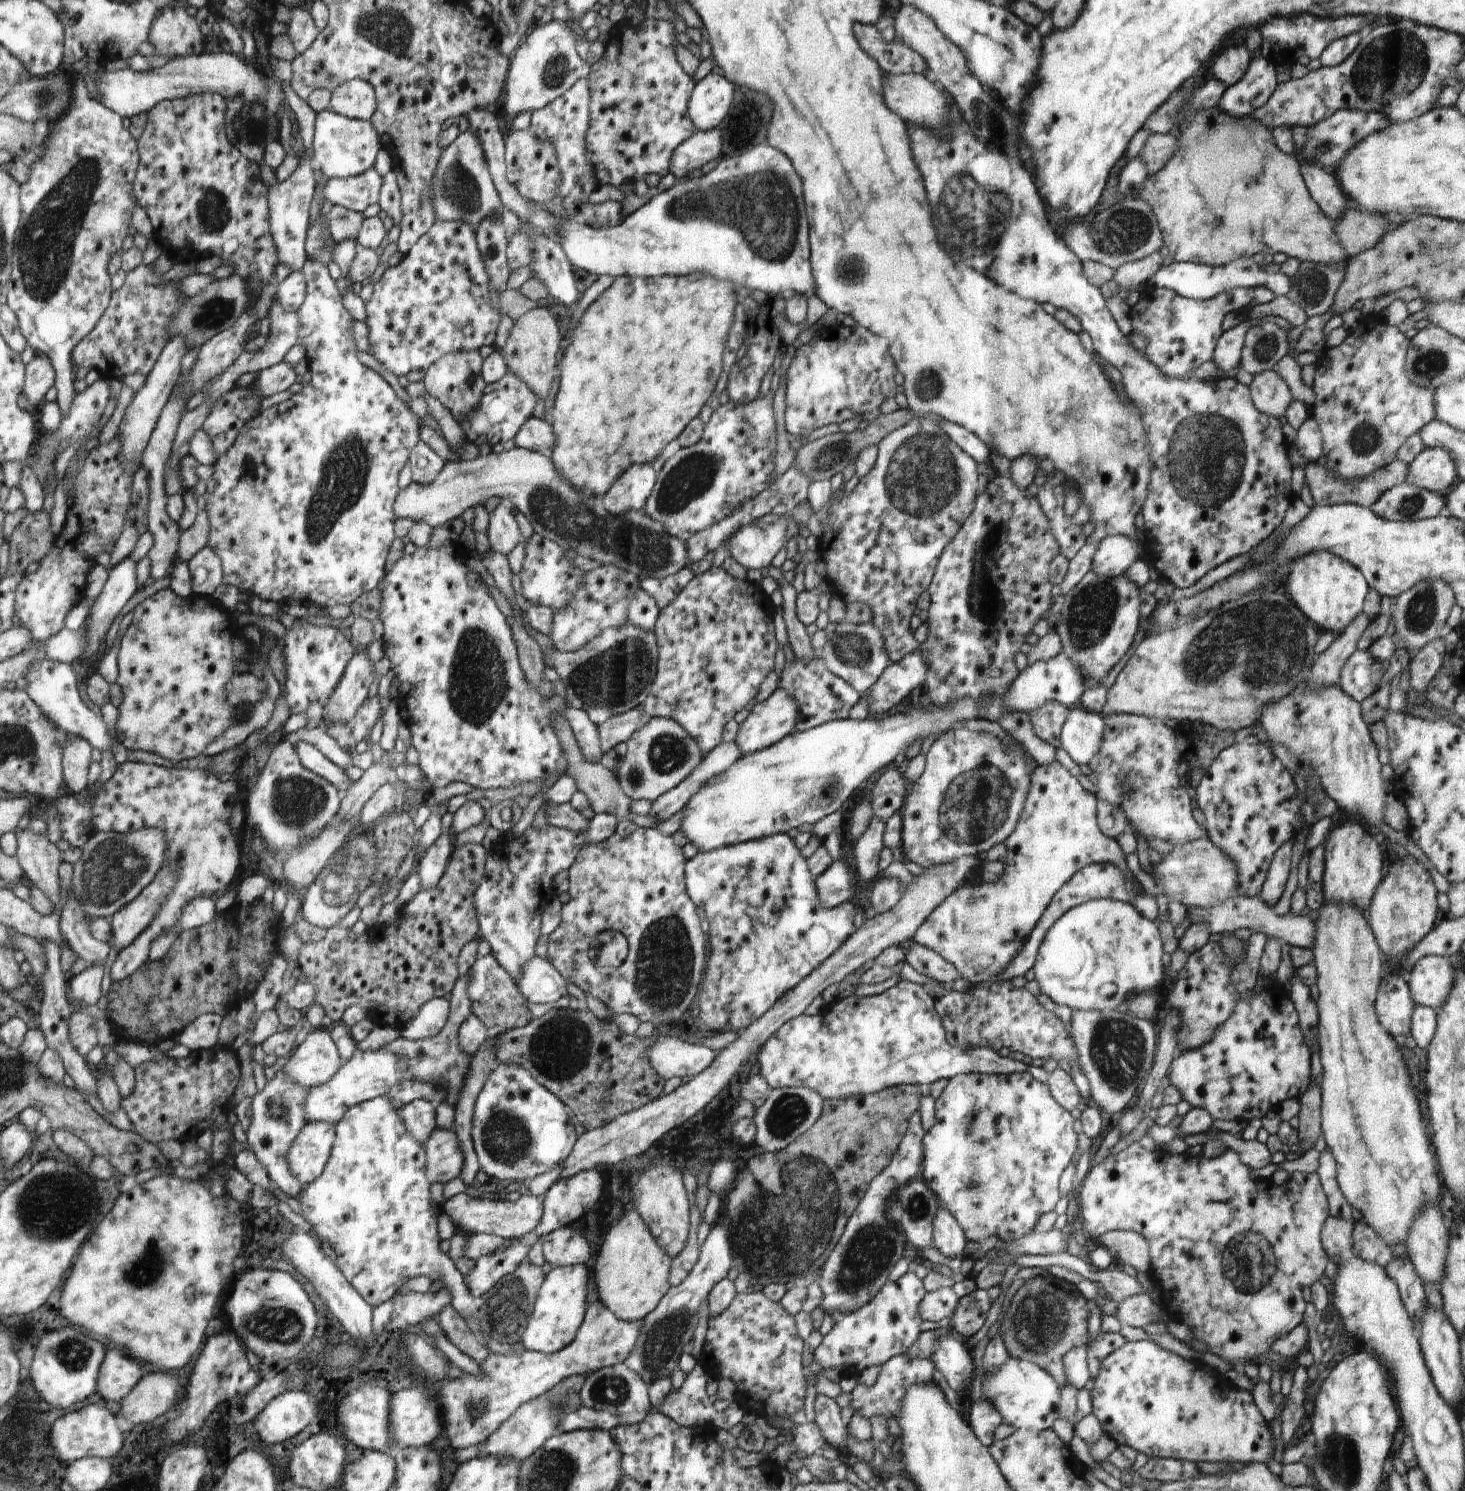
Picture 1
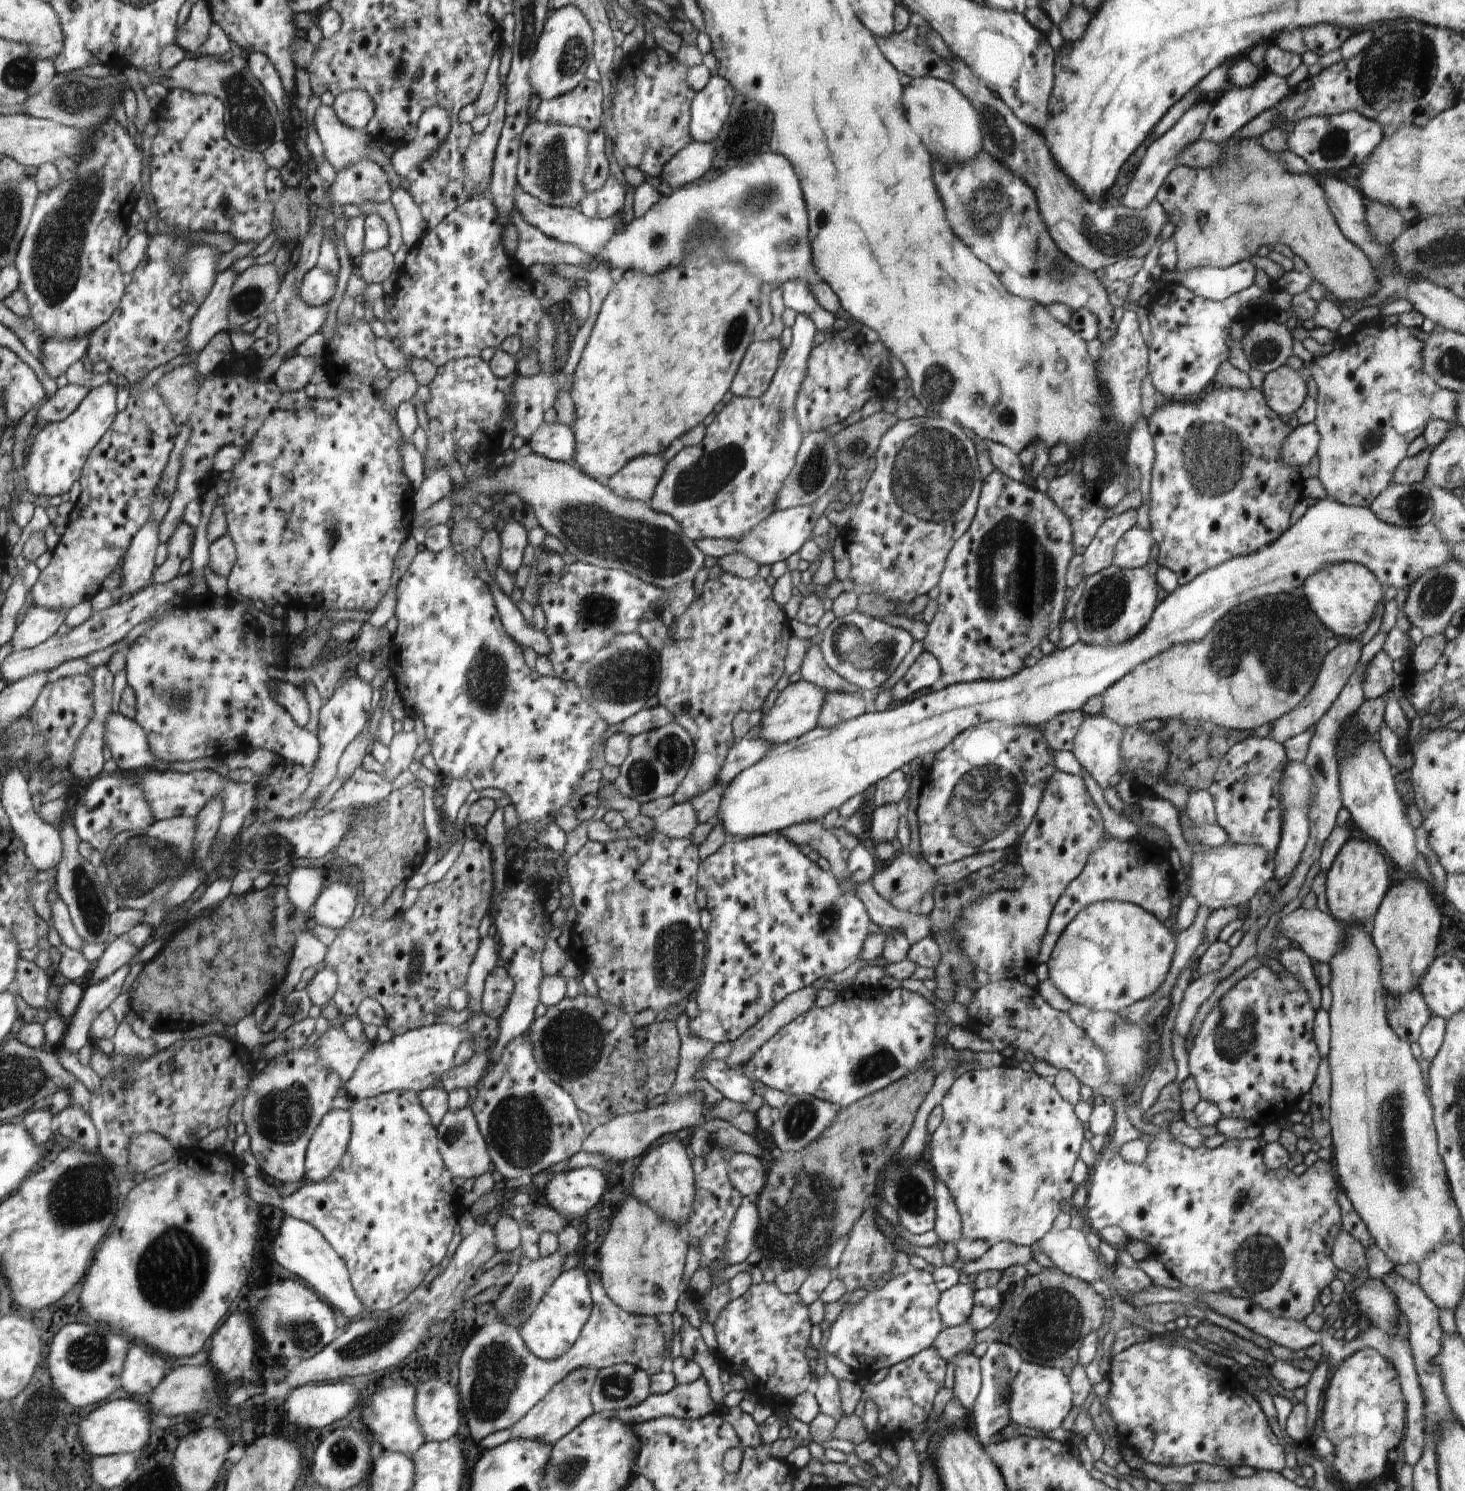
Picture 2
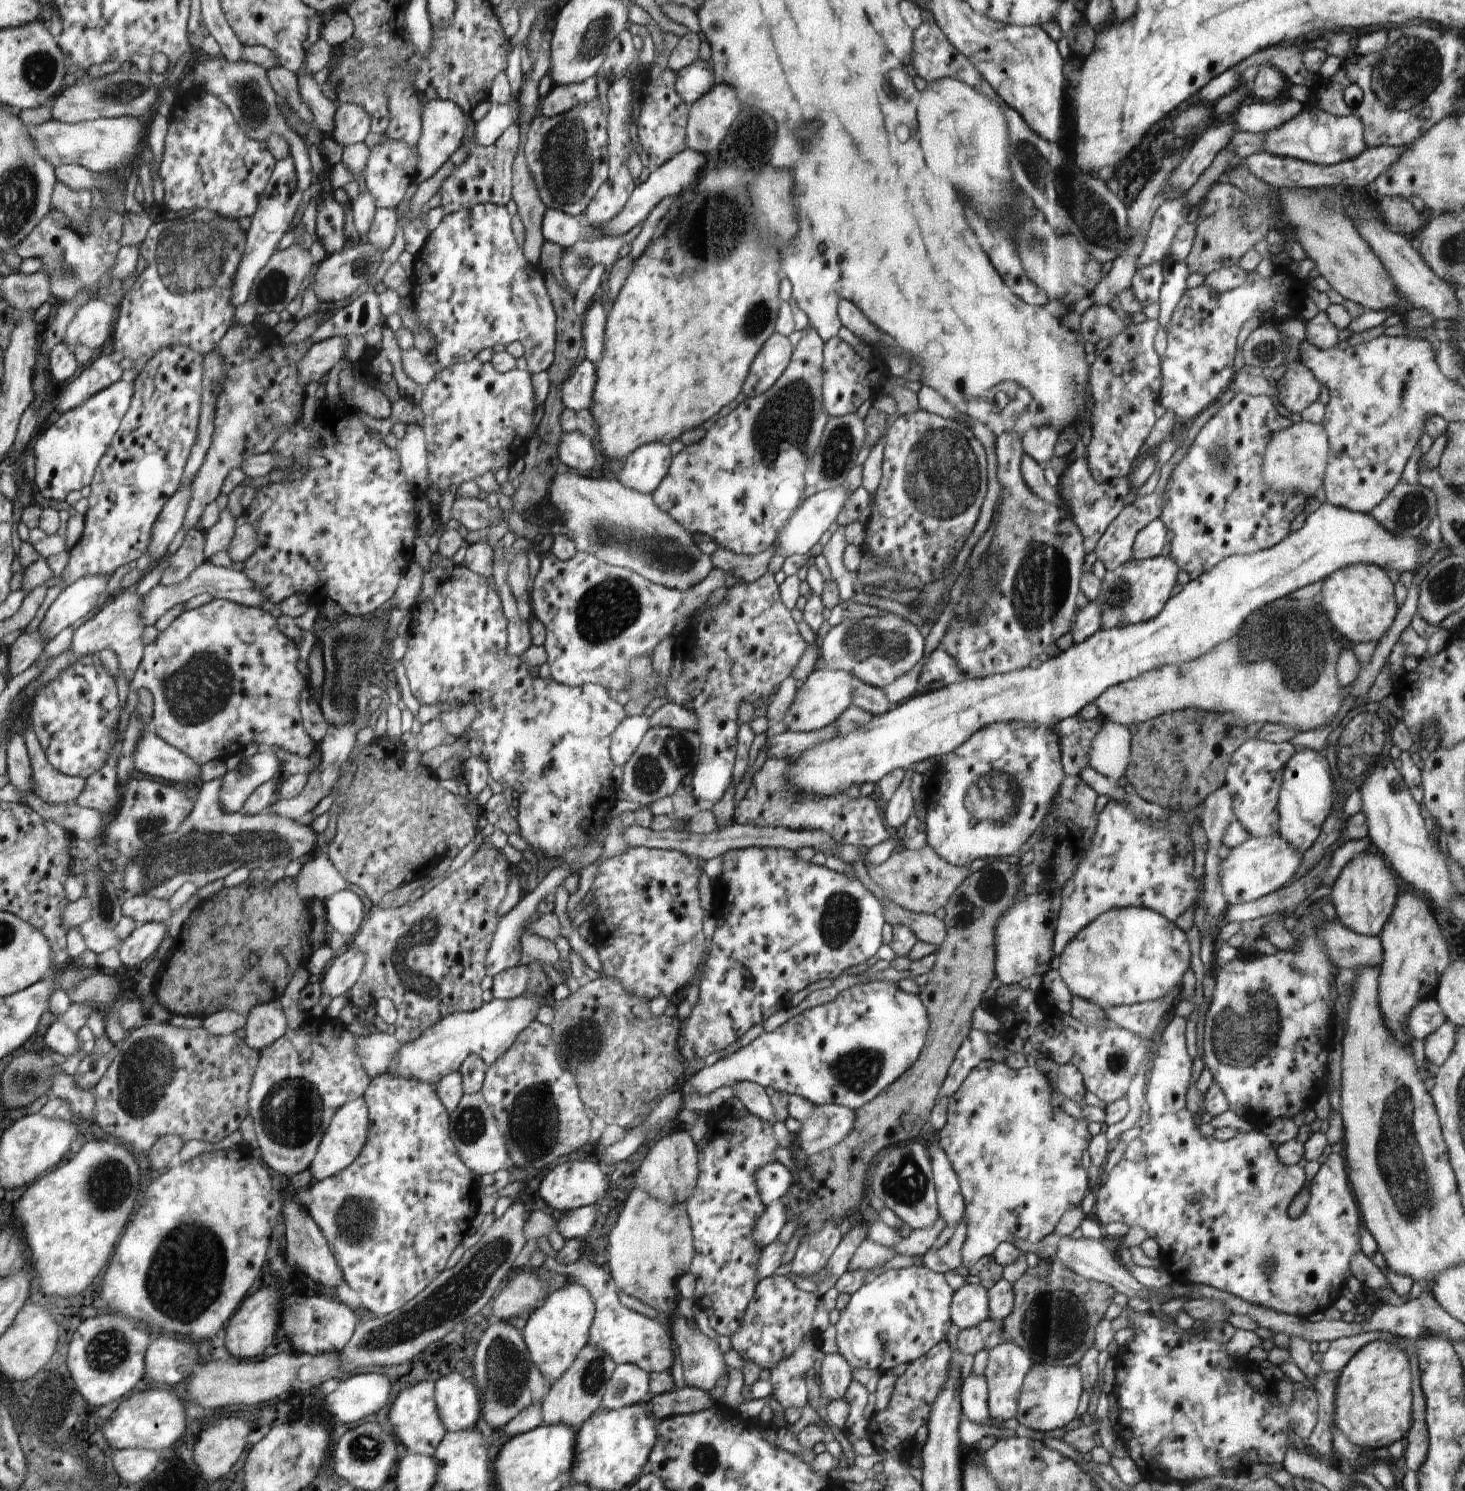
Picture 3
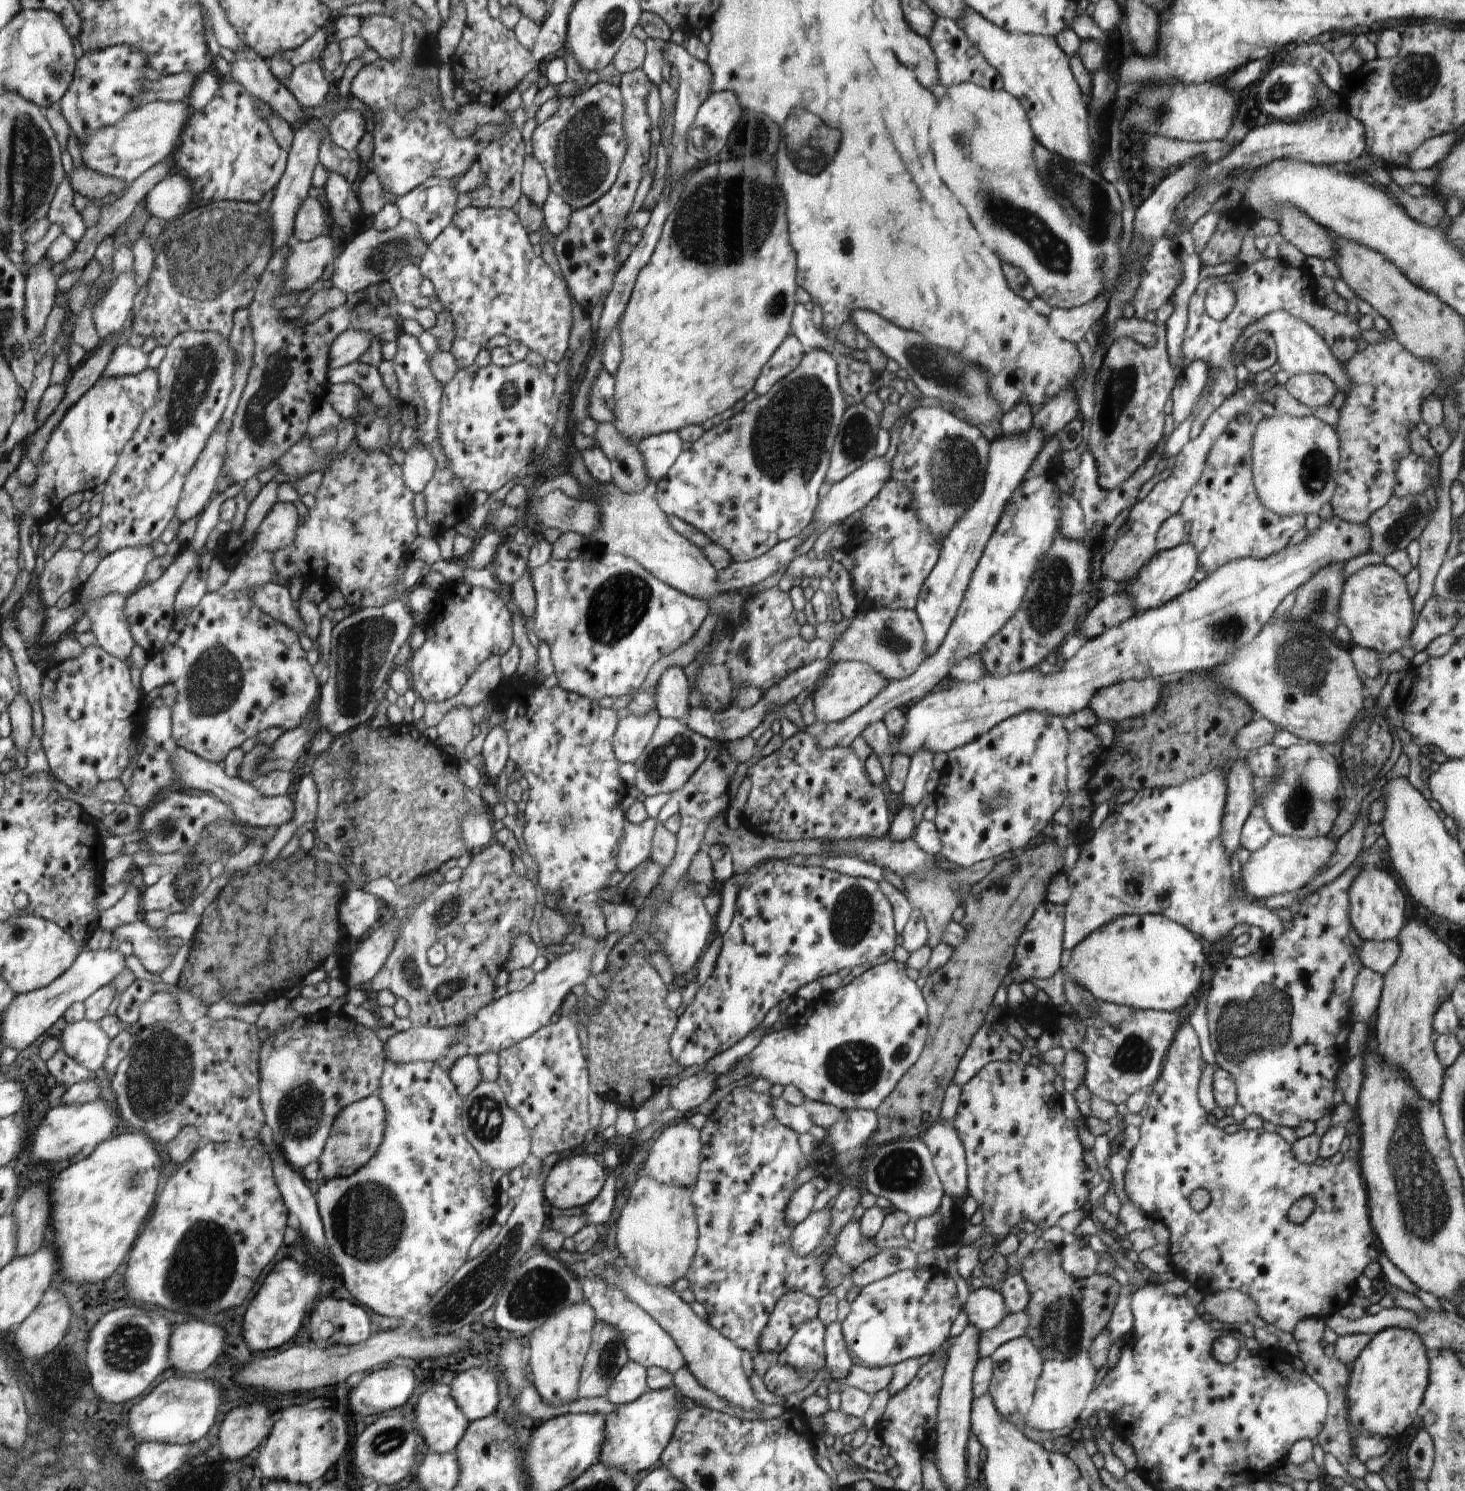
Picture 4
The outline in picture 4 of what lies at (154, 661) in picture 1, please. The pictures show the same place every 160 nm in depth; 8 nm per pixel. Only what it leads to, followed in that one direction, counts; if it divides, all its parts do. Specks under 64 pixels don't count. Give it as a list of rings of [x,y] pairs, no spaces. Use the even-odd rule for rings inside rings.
[[[217,592],[206,593],[200,599],[199,605],[187,616],[185,626],[179,634],[176,642],[171,645],[164,644],[156,654],[148,658],[146,666],[140,672],[140,688],[144,692],[148,692],[170,683],[176,689],[177,695],[174,704],[169,707],[171,708],[171,733],[180,748],[185,748],[199,757],[218,763],[226,758],[230,750],[240,747],[245,740],[258,735],[262,730],[276,726],[282,733],[300,727],[300,724],[304,722],[304,718],[310,710],[310,704],[316,700],[316,694],[318,694],[318,677],[314,676],[312,666],[306,662],[306,652],[302,650],[294,629],[257,607],[245,592],[229,592],[225,595],[219,595]]]

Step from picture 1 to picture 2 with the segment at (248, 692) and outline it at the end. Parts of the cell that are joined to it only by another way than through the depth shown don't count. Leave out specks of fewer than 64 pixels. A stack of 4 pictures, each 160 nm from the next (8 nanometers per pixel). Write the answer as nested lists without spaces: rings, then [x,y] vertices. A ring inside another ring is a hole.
[[[272,681],[273,698],[281,704],[298,726],[304,727],[310,720],[308,702],[306,701],[304,687],[297,687],[285,681]]]

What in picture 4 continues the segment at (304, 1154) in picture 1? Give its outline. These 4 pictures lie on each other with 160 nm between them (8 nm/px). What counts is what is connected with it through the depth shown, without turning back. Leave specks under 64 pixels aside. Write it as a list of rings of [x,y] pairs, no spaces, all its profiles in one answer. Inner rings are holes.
[[[377,1093],[367,1096],[362,1100],[352,1103],[352,1108],[336,1120],[336,1128],[332,1129],[332,1140],[328,1141],[328,1148],[323,1148],[323,1154],[318,1160],[319,1169],[316,1185],[321,1185],[336,1177],[347,1177],[354,1175],[356,1171],[364,1166],[382,1142],[384,1132],[385,1110]]]

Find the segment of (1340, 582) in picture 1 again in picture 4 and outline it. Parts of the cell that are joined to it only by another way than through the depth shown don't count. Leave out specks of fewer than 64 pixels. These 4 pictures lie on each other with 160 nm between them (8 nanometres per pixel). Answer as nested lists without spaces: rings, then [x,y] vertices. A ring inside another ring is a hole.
[[[1384,563],[1367,565],[1344,581],[1339,600],[1339,622],[1350,630],[1355,645],[1397,655],[1402,646],[1408,645],[1416,618],[1411,598],[1405,577],[1396,570]]]

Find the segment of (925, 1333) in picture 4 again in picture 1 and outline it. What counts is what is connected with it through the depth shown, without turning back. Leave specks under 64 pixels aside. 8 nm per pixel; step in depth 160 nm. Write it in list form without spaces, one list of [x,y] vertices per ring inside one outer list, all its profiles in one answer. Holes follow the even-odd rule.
[[[910,1271],[896,1281],[888,1281],[887,1286],[870,1303],[838,1318],[830,1332],[823,1336],[812,1359],[822,1366],[823,1371],[827,1368],[838,1368],[841,1371],[854,1368],[858,1374],[864,1368],[882,1366],[893,1356],[904,1355],[920,1334],[922,1320],[918,1304],[925,1294],[922,1282]]]

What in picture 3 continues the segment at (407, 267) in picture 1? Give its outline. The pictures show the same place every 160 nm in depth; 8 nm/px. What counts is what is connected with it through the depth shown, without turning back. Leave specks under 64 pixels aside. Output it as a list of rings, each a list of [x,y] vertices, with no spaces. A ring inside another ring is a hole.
[[[492,203],[444,215],[433,228],[422,250],[415,254],[415,270],[410,277],[413,310],[421,328],[431,332],[436,340],[437,362],[440,368],[451,367],[474,359],[482,348],[496,344],[508,346],[516,341],[523,346],[529,373],[548,370],[555,355],[556,315],[545,287],[543,272],[525,258],[511,229],[512,219],[506,207]]]

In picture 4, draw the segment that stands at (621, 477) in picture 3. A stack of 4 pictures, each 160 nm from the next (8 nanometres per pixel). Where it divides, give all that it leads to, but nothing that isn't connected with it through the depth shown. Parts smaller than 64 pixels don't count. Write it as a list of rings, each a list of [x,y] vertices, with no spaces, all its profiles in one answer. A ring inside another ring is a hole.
[[[676,431],[650,435],[637,444],[644,459],[648,478],[657,483],[684,450],[682,439]]]

